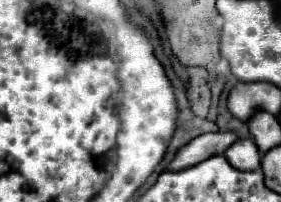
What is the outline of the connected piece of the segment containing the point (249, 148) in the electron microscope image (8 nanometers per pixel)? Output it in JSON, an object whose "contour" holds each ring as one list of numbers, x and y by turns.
{"contour":[[239,139,239,141,235,141,225,151,225,157,239,171,255,171,255,169,261,167,261,153,259,153,257,145,251,139]]}

